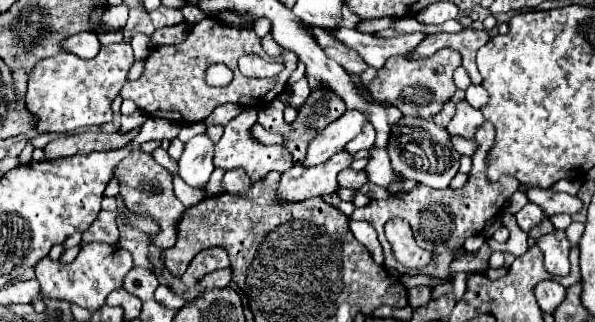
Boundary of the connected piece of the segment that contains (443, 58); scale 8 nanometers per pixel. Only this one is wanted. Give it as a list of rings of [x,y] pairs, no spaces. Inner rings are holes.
[[[441,49],[429,59],[417,59],[417,61],[409,61],[405,57],[393,57],[389,59],[389,63],[385,63],[385,67],[381,67],[379,75],[369,83],[369,91],[373,93],[373,97],[395,105],[403,115],[433,117],[457,91],[453,83],[453,71],[459,65],[461,65],[461,55],[459,51],[453,49]]]

